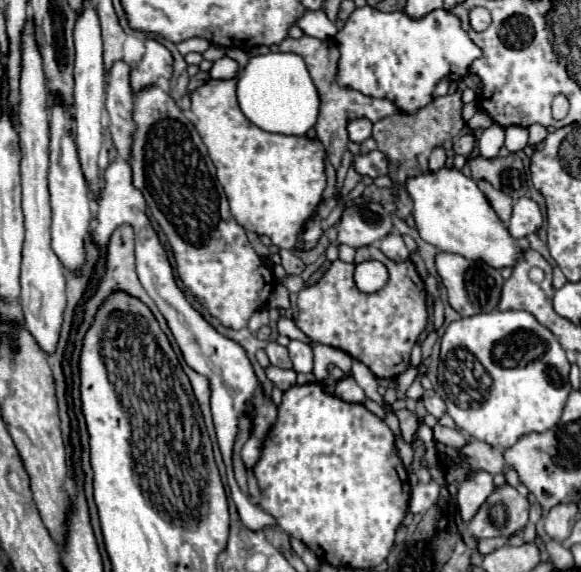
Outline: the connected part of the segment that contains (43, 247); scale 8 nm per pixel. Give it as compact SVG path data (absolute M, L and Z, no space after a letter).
M29 19L23 31L23 69L21 69L21 107L19 107L19 147L21 147L21 189L23 189L23 223L25 243L21 261L21 305L25 327L45 355L57 349L65 297L65 269L51 249L51 207L49 207L49 101L45 73L41 67L41 53L37 51L33 21Z

